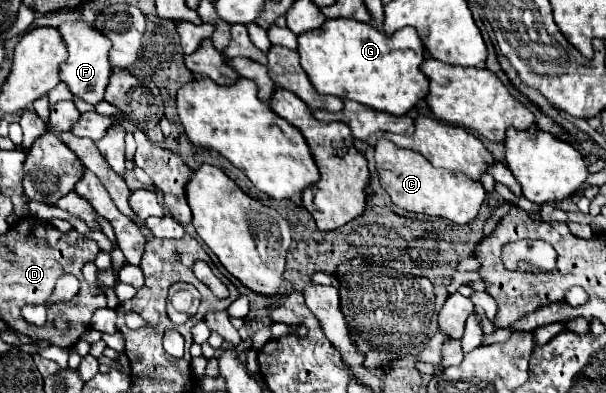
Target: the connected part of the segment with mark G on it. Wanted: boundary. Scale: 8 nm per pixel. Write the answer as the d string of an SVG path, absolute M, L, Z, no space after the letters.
M328 19L318 31L298 35L300 65L322 95L352 99L390 115L406 115L428 95L428 79L420 71L424 43L416 29L404 27L392 35L354 19Z

